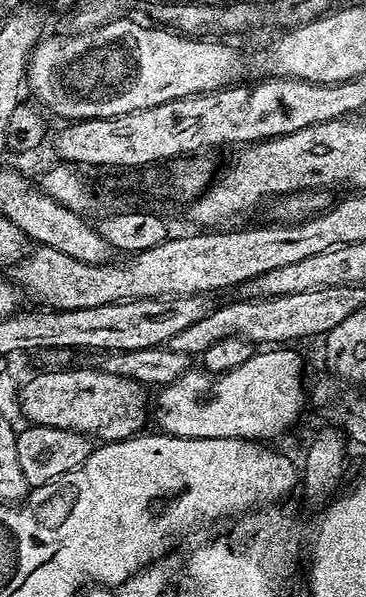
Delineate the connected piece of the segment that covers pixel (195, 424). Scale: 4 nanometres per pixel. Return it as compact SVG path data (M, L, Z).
M268 347L253 352L250 359L238 363L233 369L213 374L200 367L189 368L188 372L163 386L154 397L154 421L161 430L175 437L194 439L264 439L284 432L306 409L306 381L304 385L304 361L292 347Z

